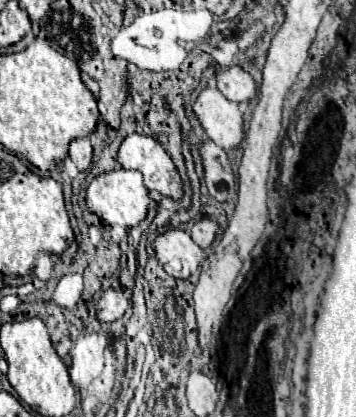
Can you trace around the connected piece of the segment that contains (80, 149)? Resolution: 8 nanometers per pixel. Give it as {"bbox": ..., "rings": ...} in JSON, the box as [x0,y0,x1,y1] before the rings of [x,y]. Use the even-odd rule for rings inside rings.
{"bbox":[68,138,92,172],"rings":[[[90,138],[72,140],[68,156],[78,166],[80,172],[86,172],[90,168],[90,164],[92,164],[92,144],[90,144]]]}

